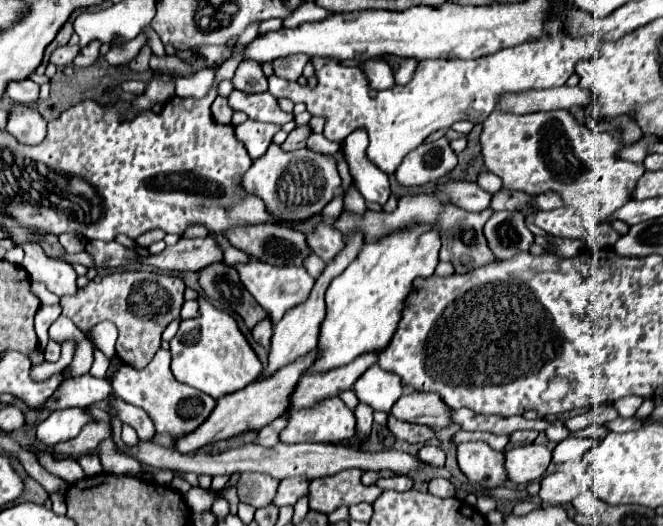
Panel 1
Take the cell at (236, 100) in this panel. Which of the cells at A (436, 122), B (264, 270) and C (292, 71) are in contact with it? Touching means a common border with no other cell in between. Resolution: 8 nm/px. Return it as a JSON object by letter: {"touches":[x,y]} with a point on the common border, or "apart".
{"A":{"touches":[272,94]},"B":"apart","C":"apart"}

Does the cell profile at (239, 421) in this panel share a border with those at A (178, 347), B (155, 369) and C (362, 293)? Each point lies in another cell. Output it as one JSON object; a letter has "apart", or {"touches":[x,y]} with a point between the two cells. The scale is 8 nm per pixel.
{"A":{"touches":[237,390]},"B":{"touches":[199,425]},"C":{"touches":[308,364]}}

